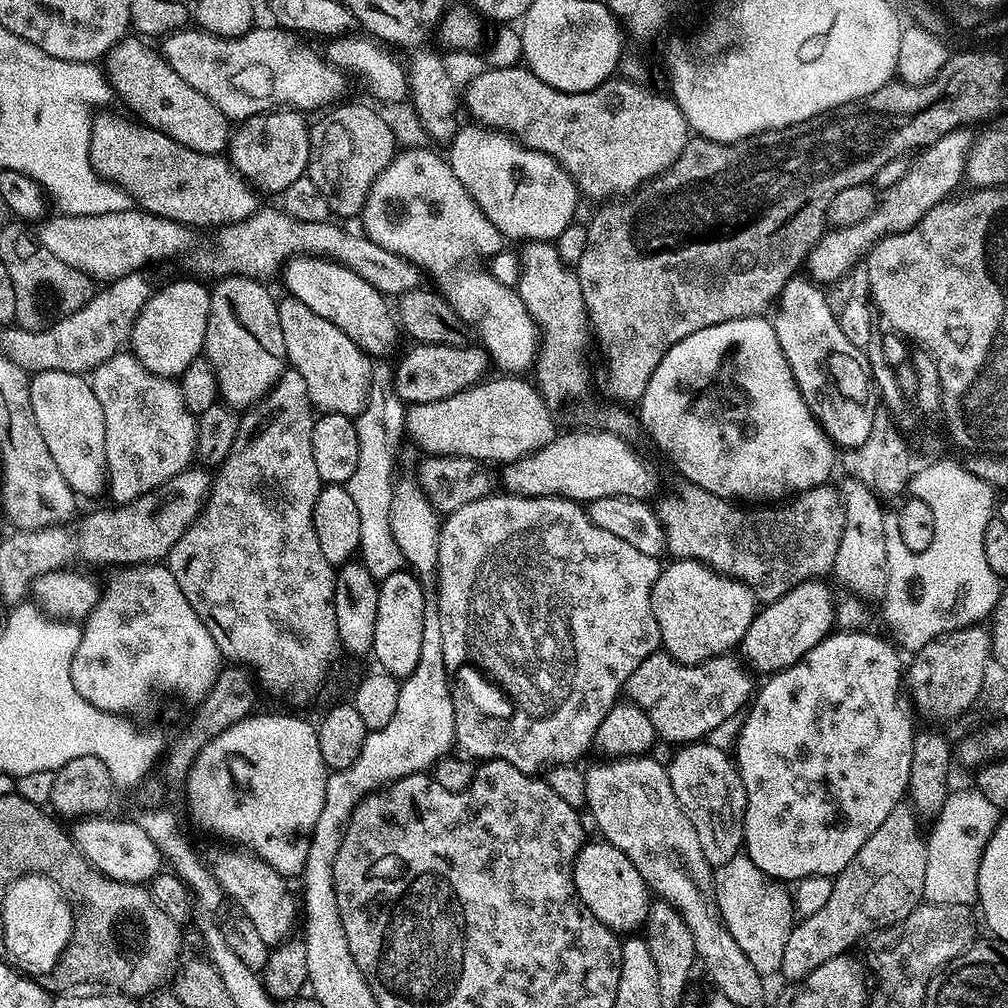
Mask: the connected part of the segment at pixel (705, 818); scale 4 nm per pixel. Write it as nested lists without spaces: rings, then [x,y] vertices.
[[[706,740],[693,741],[673,753],[667,772],[674,794],[696,830],[706,862],[713,868],[730,862],[743,849],[747,804],[745,784],[735,761]]]

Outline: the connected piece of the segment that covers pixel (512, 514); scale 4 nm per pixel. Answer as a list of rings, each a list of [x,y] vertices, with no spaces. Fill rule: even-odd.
[[[486,495],[478,502],[462,506],[462,510],[447,513],[440,524],[434,591],[441,623],[443,662],[450,672],[455,672],[462,666],[475,665],[508,695],[512,701],[513,715],[519,715],[522,724],[530,724],[510,728],[510,734],[506,734],[506,742],[496,744],[500,748],[496,746],[482,748],[478,744],[470,746],[468,744],[470,740],[466,738],[466,734],[462,734],[462,744],[470,748],[468,758],[504,760],[522,773],[537,775],[551,767],[572,764],[584,751],[589,751],[593,747],[598,726],[606,718],[607,712],[618,703],[618,697],[630,674],[634,674],[634,670],[638,670],[638,666],[642,666],[642,662],[646,662],[646,658],[650,658],[650,654],[654,654],[661,647],[658,622],[654,622],[654,610],[650,606],[650,594],[662,564],[657,557],[642,554],[642,550],[634,550],[630,542],[622,542],[622,538],[594,526],[587,511],[577,501],[563,500],[560,496],[496,495]]]

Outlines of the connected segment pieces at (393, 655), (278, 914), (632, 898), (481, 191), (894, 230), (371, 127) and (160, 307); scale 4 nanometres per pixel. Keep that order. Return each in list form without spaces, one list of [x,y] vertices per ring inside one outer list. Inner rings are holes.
[[[401,570],[390,578],[379,581],[378,622],[374,622],[374,646],[371,655],[381,669],[389,675],[403,678],[418,666],[422,650],[422,626],[424,625],[425,585],[411,571]]]
[[[237,852],[222,857],[214,873],[221,884],[225,895],[234,898],[241,913],[252,920],[261,939],[270,948],[275,948],[286,942],[296,926],[298,926],[298,902],[296,902],[287,886],[287,879],[270,867],[262,859],[248,852]]]
[[[599,842],[600,844],[585,843],[580,849],[580,853],[576,856],[576,862],[572,865],[572,877],[574,878],[574,886],[576,893],[580,895],[580,900],[590,910],[590,914],[594,914],[594,918],[598,918],[598,922],[602,922],[611,932],[617,934],[632,934],[637,930],[643,929],[648,922],[648,910],[650,907],[650,889],[645,884],[642,874],[635,869],[635,866],[626,854],[620,849],[616,849],[614,845],[607,842]]]
[[[475,122],[469,123],[469,128],[457,127],[456,136],[452,143],[447,145],[446,159],[454,170],[454,178],[462,182],[462,186],[474,198],[482,214],[493,224],[504,237],[505,241],[520,240],[547,240],[554,242],[566,226],[573,223],[576,212],[578,193],[576,184],[573,183],[564,167],[553,156],[542,154],[524,144],[517,143],[503,132],[492,128],[485,128]]]
[[[924,154],[917,155],[911,161],[906,175],[895,184],[893,188],[887,189],[879,197],[878,203],[871,214],[862,218],[860,222],[854,222],[852,226],[845,228],[834,228],[825,231],[820,240],[808,251],[806,257],[807,275],[817,285],[835,285],[852,271],[856,263],[861,263],[862,257],[869,252],[884,236],[893,236],[899,232],[905,232],[913,228],[923,216],[935,205],[947,199],[951,192],[962,180],[964,160],[940,160],[933,166],[932,172],[928,172],[928,160]]]
[[[337,103],[331,110],[325,111],[321,115],[325,116],[317,124],[313,123],[309,127],[310,154],[306,175],[326,198],[328,211],[333,217],[352,216],[356,218],[363,211],[370,186],[376,181],[378,174],[382,174],[382,170],[386,170],[386,166],[396,157],[398,145],[396,145],[396,136],[392,133],[391,126],[370,105],[344,103]]]
[[[176,280],[173,284],[158,289],[157,292],[155,289],[132,327],[131,351],[144,363],[146,370],[150,370],[159,376],[179,377],[180,373],[186,370],[186,366],[190,366],[190,362],[197,359],[204,351],[204,335],[206,334],[206,322],[209,314],[209,289],[203,288],[196,280]]]

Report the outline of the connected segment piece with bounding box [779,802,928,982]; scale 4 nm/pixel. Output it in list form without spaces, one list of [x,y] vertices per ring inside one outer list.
[[[901,802],[894,806],[894,810],[890,810],[886,822],[882,822],[882,826],[878,826],[878,830],[874,830],[874,834],[866,838],[862,850],[858,850],[858,854],[854,854],[854,858],[850,858],[847,866],[831,881],[832,889],[829,890],[824,905],[814,909],[804,921],[801,919],[792,930],[786,941],[779,970],[779,975],[785,976],[785,981],[795,982],[806,978],[806,974],[822,966],[822,962],[845,955],[851,949],[848,947],[858,943],[863,936],[871,937],[884,928],[902,922],[902,918],[906,918],[922,903],[925,899],[923,887],[926,879],[928,845],[922,836],[920,838],[916,824],[918,825],[918,817],[915,812],[907,803]]]

